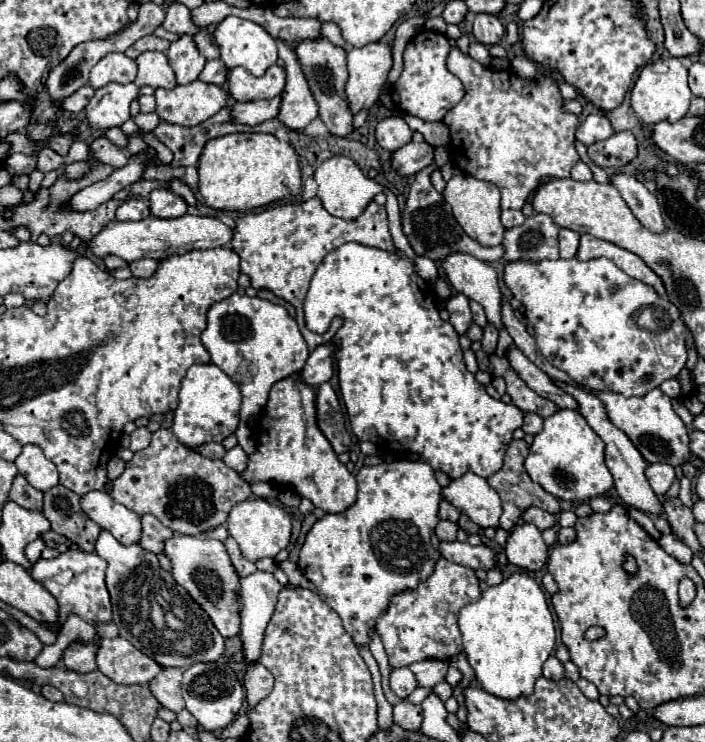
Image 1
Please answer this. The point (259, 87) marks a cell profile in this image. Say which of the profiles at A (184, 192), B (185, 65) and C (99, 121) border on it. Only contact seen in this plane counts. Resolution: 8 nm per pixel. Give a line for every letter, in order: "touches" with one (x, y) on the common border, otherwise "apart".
A: apart
B: apart
C: apart

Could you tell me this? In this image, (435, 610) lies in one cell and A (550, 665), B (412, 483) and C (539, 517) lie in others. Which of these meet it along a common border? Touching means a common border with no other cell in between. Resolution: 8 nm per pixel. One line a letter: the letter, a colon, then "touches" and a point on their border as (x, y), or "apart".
A: apart
B: touches (404, 591)
C: apart

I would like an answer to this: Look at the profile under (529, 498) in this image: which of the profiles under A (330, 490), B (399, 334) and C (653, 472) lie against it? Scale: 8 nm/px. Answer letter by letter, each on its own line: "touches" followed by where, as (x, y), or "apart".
A: apart
B: touches (502, 459)
C: apart

